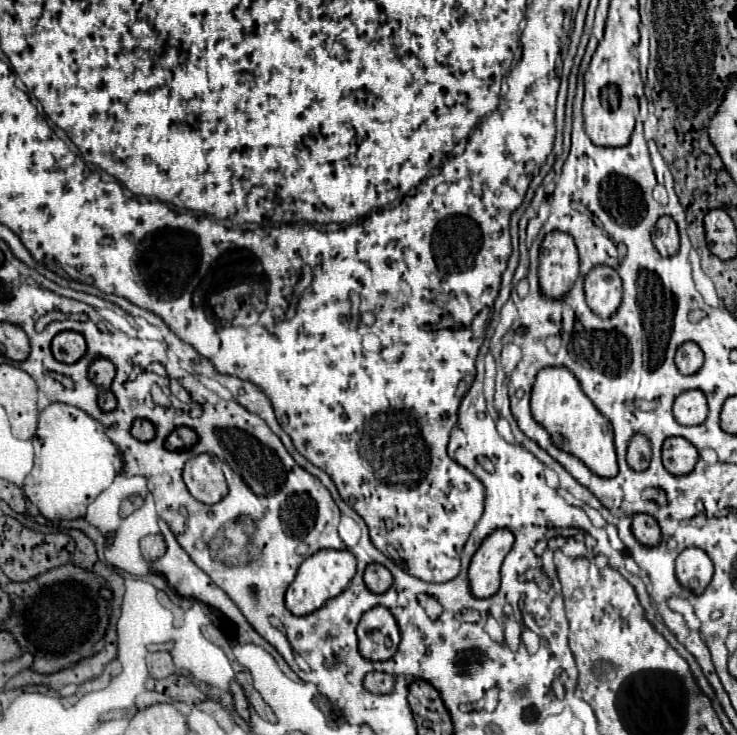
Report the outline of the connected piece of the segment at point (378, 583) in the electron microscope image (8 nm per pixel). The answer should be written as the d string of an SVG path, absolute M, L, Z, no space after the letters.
M369 563L369 567L365 569L365 585L373 591L373 593L385 593L393 583L391 573L379 565L379 563Z

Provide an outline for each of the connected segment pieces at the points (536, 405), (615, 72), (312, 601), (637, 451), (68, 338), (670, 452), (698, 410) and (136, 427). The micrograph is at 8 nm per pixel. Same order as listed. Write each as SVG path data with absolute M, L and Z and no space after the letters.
M543 367L537 373L531 391L531 413L541 423L553 443L581 459L595 475L613 477L617 475L617 453L613 427L605 415L593 405L593 401L583 393L579 379L567 367Z
M611 7L607 15L605 35L593 53L591 65L585 73L585 131L595 145L603 147L623 147L631 139L631 131L635 127L635 115L639 113L637 89L643 87L639 75L639 61L633 49L639 43L639 9L637 9L637 31L633 7Z
M321 549L301 563L295 581L289 585L289 589L285 593L285 607L297 617L305 617L305 615L321 609L329 599L337 597L349 585L353 575L355 575L355 557L349 551Z
M637 433L633 435L629 449L627 449L627 463L631 469L635 471L643 471L649 467L649 459L651 459L651 443L645 435Z
M61 331L59 335L55 335L51 343L51 351L53 351L53 357L61 363L77 363L85 355L87 343L81 333Z
M669 437L663 443L663 465L673 475L687 475L693 471L699 451L683 437Z
M683 391L673 405L673 415L681 425L699 425L707 417L707 399L703 391Z
M137 419L137 421L133 423L131 433L133 433L133 437L139 439L139 441L151 441L151 439L155 437L155 427L153 427L153 423L147 421L147 419Z

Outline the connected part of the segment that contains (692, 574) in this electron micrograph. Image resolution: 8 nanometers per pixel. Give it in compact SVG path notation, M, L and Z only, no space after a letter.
M687 547L677 557L677 579L699 595L713 577L713 561L699 547Z

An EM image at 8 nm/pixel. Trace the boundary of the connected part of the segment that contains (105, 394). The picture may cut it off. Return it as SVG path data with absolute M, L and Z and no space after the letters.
M109 389L99 393L99 407L101 407L103 411L113 411L113 409L117 407L117 399L115 399L115 395L113 395Z

